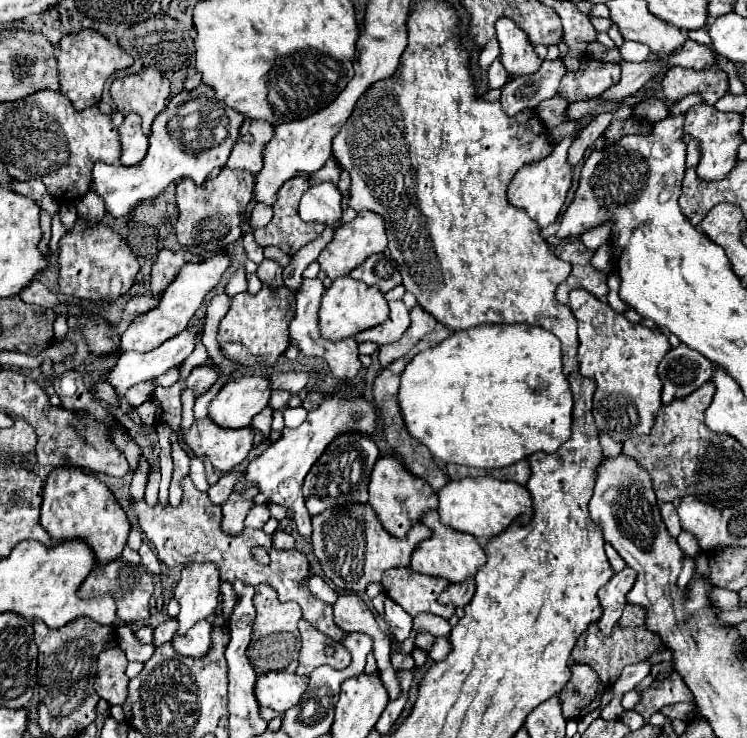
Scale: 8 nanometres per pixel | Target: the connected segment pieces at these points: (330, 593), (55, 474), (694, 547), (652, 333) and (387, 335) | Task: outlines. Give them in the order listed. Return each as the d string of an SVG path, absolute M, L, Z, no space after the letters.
M310 573L308 587L310 587L310 591L312 591L316 597L320 597L322 601L326 601L326 603L330 603L330 605L336 603L336 599L338 599L338 593L336 593L334 589L330 589L330 587L326 585L326 581L320 579L320 577L314 575L314 573Z
M68 461L56 467L44 481L40 523L56 543L64 539L84 539L96 553L98 565L118 559L130 533L130 521L112 491L96 475L84 473Z
M682 531L682 533L676 537L676 541L678 541L680 549L682 549L686 555L690 555L690 557L694 557L694 559L696 559L696 555L698 555L700 547L698 547L698 543L696 543L696 537L694 537L692 533L688 533L688 531Z
M586 289L570 293L570 307L578 321L580 373L596 381L592 415L598 431L608 433L618 443L626 441L626 437L646 435L652 429L654 413L662 405L662 383L656 367L670 351L668 337L660 329L630 323L622 313L614 313L606 301L600 301Z
M390 301L388 319L382 325L378 325L376 329L368 329L368 331L358 333L358 337L354 337L354 339L358 343L374 341L378 345L386 345L386 343L398 341L408 327L410 327L410 311L406 309L406 305L402 301Z

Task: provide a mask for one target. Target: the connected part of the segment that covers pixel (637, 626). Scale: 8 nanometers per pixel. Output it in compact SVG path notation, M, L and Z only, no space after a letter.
M626 605L624 607L624 613L620 617L620 621L614 625L614 631L610 637L598 637L600 639L600 647L596 649L590 649L586 645L586 635L582 635L572 651L572 659L576 663L584 663L588 667L592 667L600 681L604 685L612 685L616 679L618 679L618 673L622 673L622 669L630 663L640 663L640 661L646 661L646 657L654 655L658 649L660 649L660 643L658 637L654 637L654 633L650 633L646 627L644 627L644 613L642 609L638 609L636 605Z

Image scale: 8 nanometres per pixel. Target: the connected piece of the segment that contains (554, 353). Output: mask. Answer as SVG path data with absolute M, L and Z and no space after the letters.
M518 323L518 325L478 325L472 329L464 329L448 337L446 341L438 343L434 349L428 349L426 353L418 353L404 369L402 381L400 381L400 409L404 415L406 429L412 433L414 439L422 441L430 453L436 459L442 459L446 463L458 463L466 467L478 467L478 469L498 469L498 467L508 467L518 463L520 459L544 451L544 453L554 453L564 441L570 439L570 425L572 425L572 391L568 385L568 379L562 373L562 361L560 361L560 341L554 337L550 331L528 325L528 323Z

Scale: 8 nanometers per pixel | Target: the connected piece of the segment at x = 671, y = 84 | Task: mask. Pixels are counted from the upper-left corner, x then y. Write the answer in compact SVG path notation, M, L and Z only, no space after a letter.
M672 67L662 79L662 91L670 101L680 101L686 95L700 93L706 103L714 105L728 91L728 75L718 67L698 71Z

